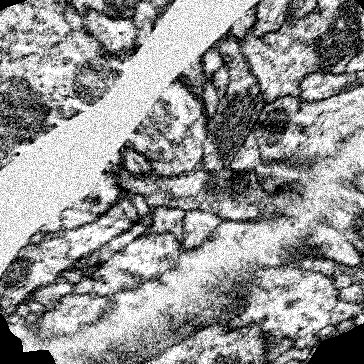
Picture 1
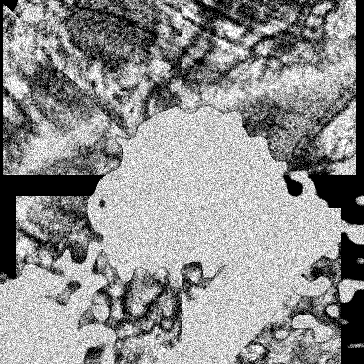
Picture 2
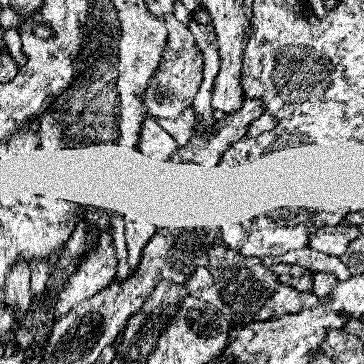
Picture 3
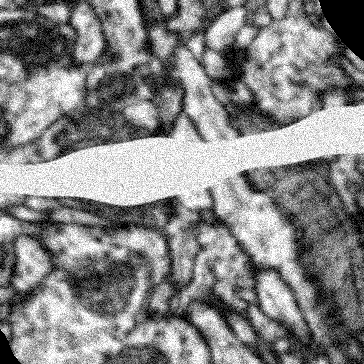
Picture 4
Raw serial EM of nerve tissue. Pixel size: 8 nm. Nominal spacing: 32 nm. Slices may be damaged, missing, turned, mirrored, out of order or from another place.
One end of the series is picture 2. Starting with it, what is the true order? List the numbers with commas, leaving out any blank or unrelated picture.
2, 4, 1, 3

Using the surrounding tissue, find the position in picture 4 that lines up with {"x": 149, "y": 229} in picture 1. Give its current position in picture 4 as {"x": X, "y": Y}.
{"x": 210, "y": 282}

